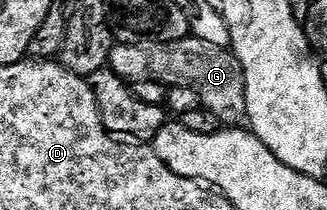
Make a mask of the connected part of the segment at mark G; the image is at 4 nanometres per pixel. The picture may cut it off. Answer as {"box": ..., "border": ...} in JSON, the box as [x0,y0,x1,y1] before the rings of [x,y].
{"box":[108,37,246,124],"border":[[[190,37],[166,43],[122,43],[114,46],[108,66],[130,85],[139,82],[159,82],[167,88],[191,89],[199,93],[201,106],[206,111],[218,115],[222,124],[236,124],[233,123],[236,119],[246,118],[245,71],[228,46],[220,47],[209,39],[201,38],[205,37]]]}

